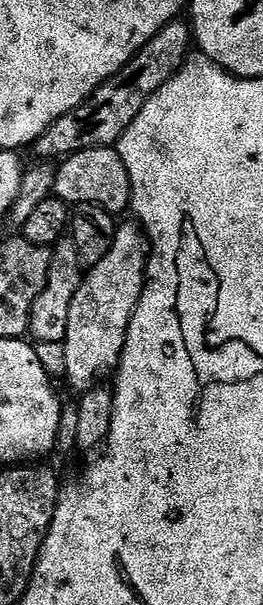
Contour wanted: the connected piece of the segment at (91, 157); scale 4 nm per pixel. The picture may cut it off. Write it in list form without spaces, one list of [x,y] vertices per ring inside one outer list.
[[[85,146],[81,152],[73,152],[57,167],[54,196],[69,206],[89,204],[106,210],[113,218],[119,217],[119,212],[127,213],[132,203],[130,174],[126,174],[126,162],[122,162],[115,147]]]

